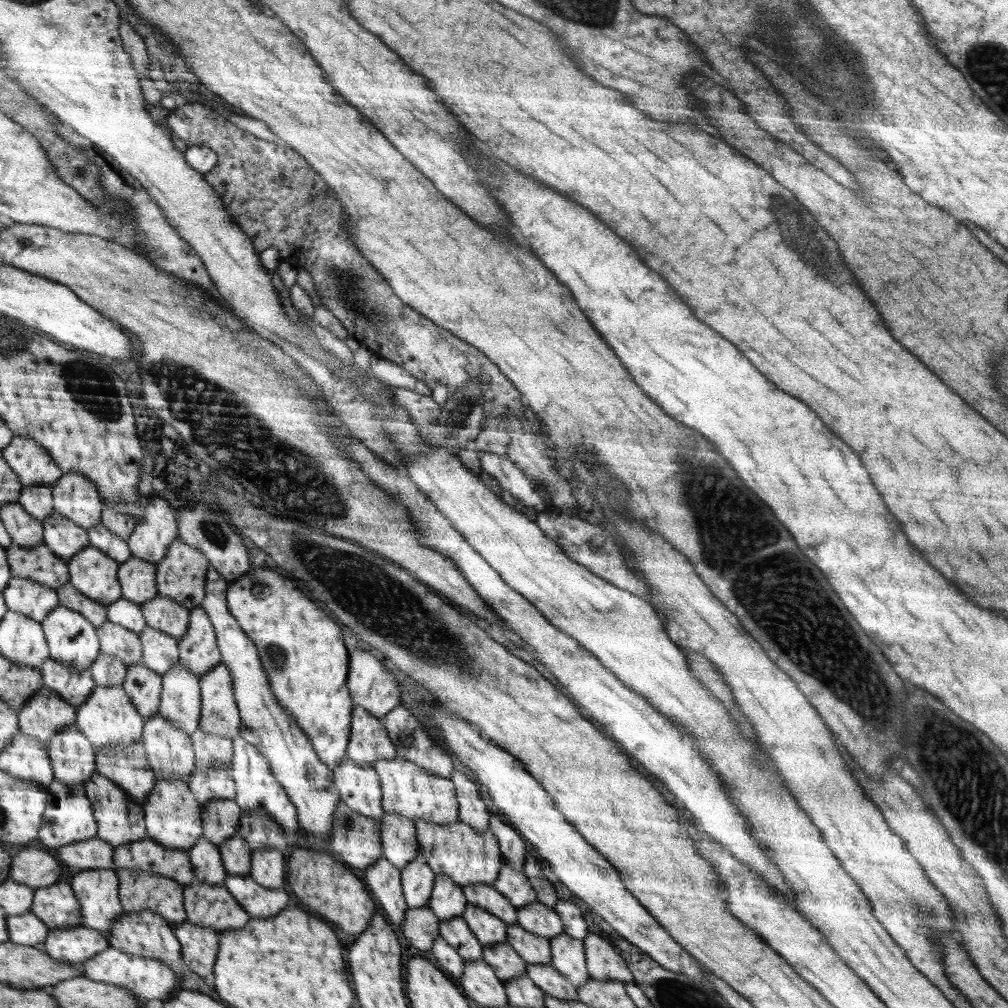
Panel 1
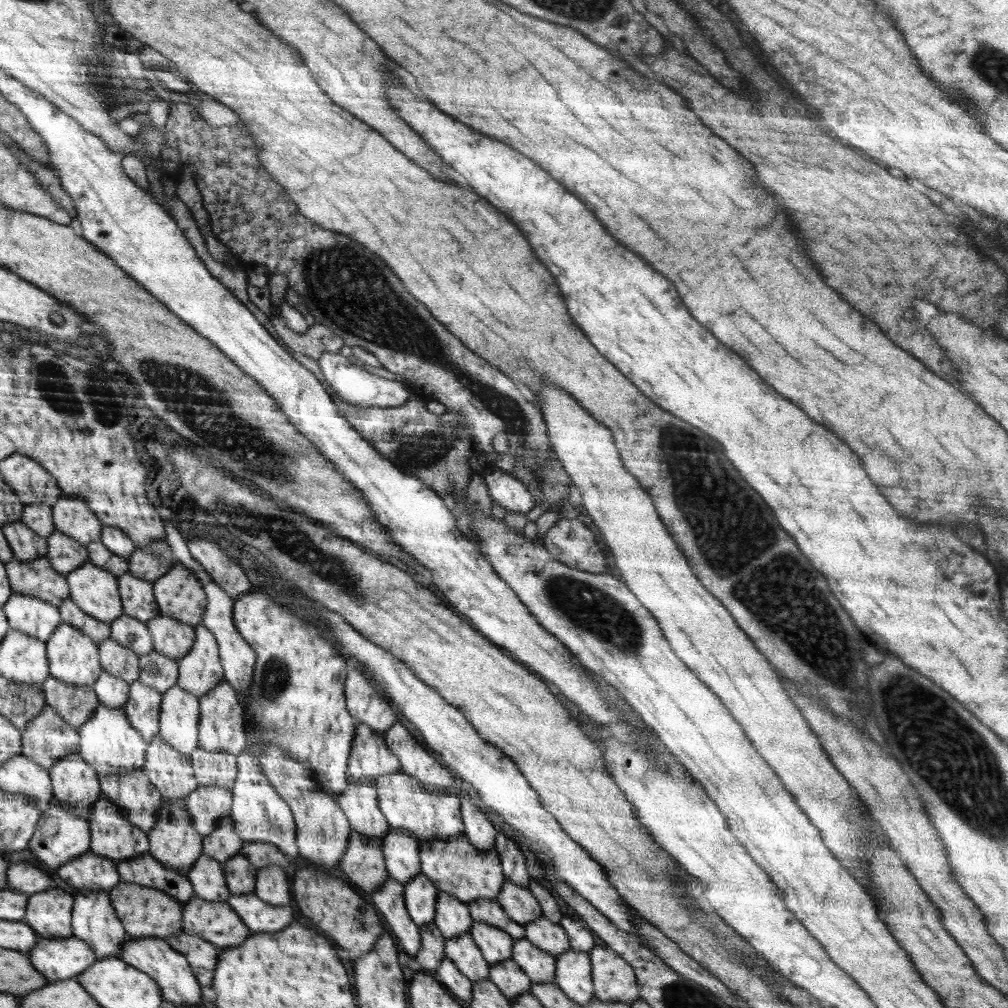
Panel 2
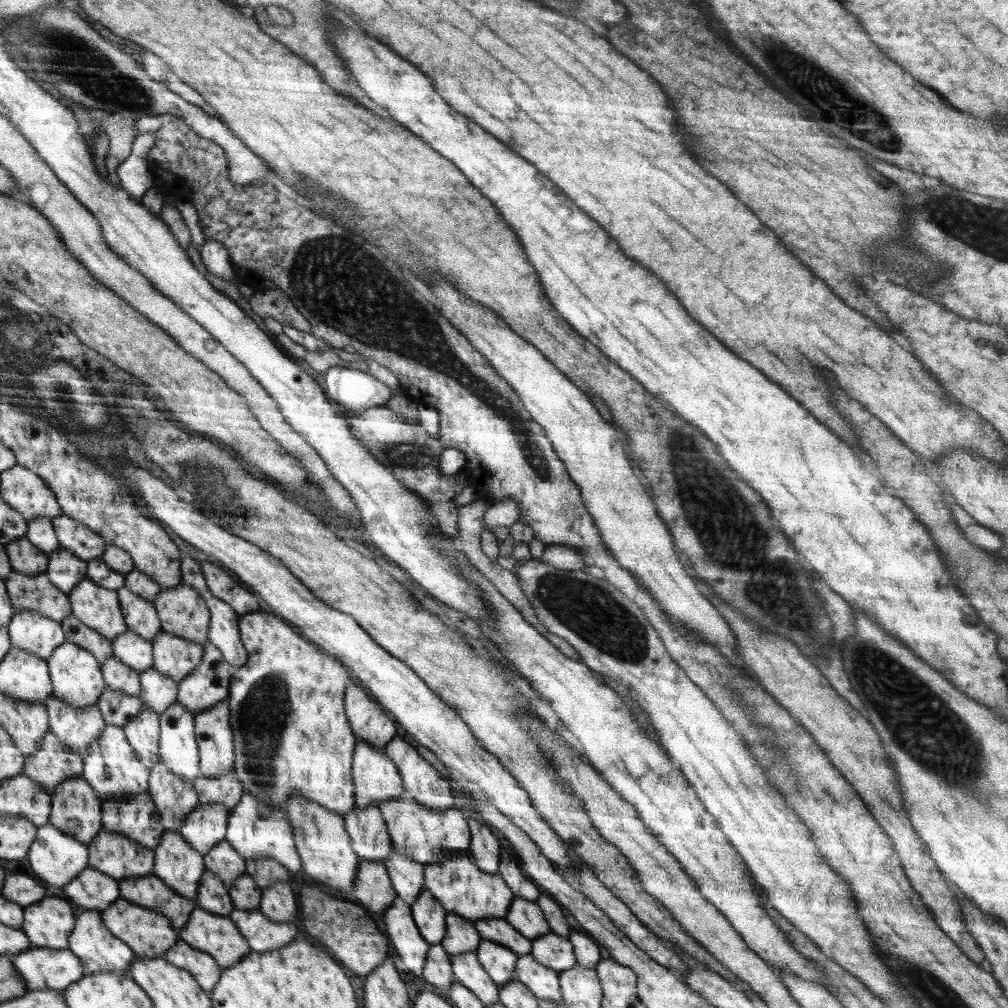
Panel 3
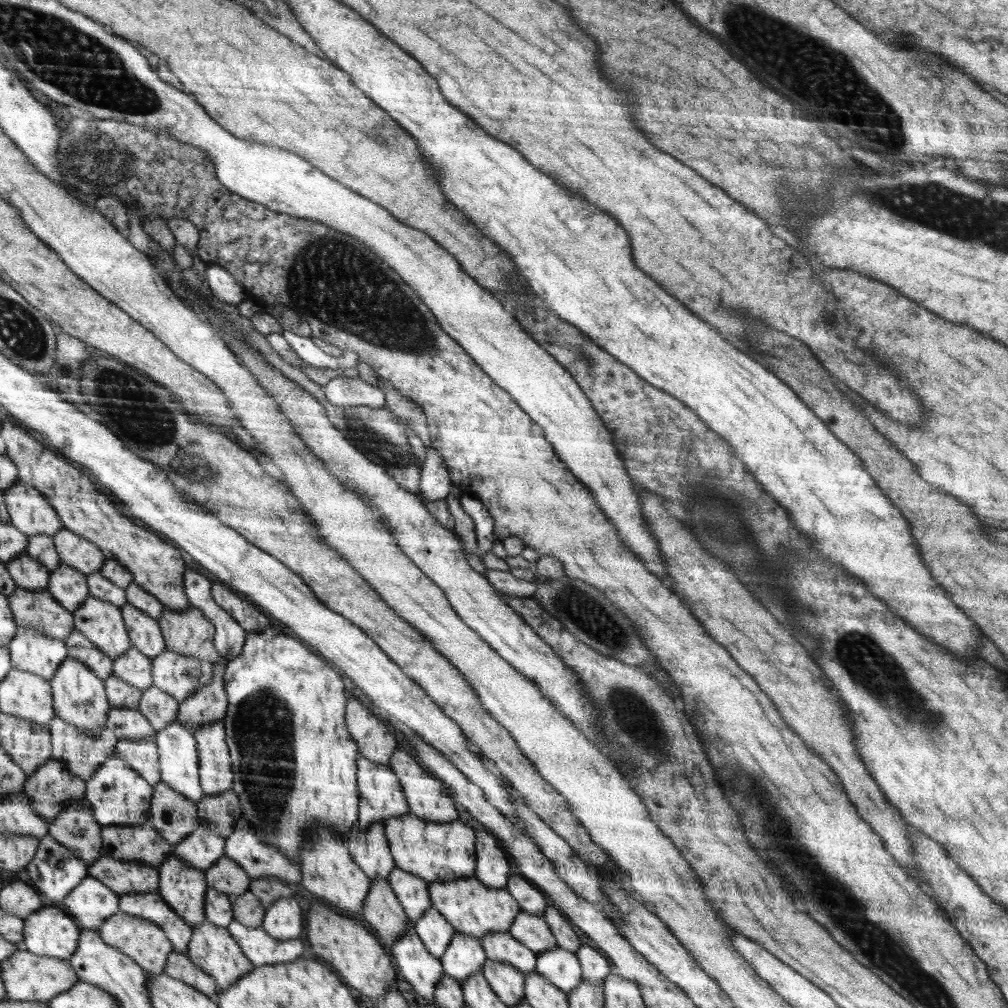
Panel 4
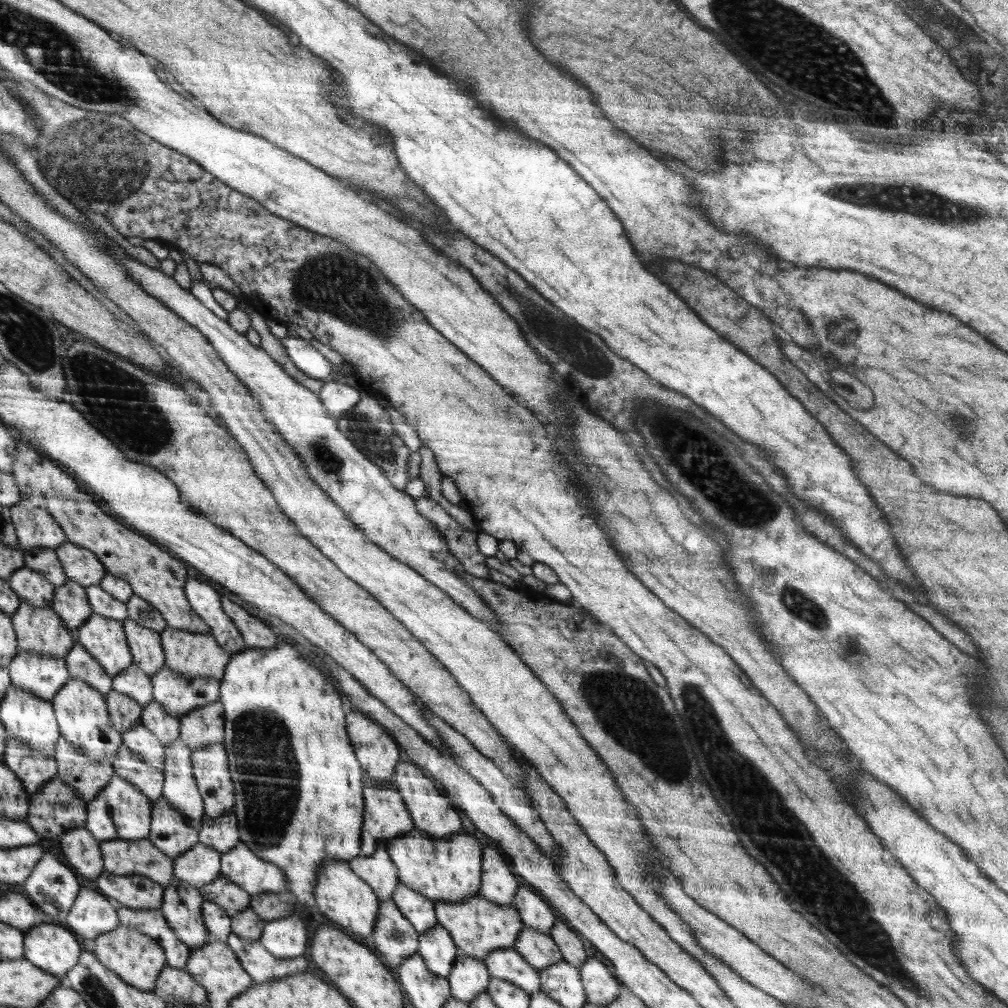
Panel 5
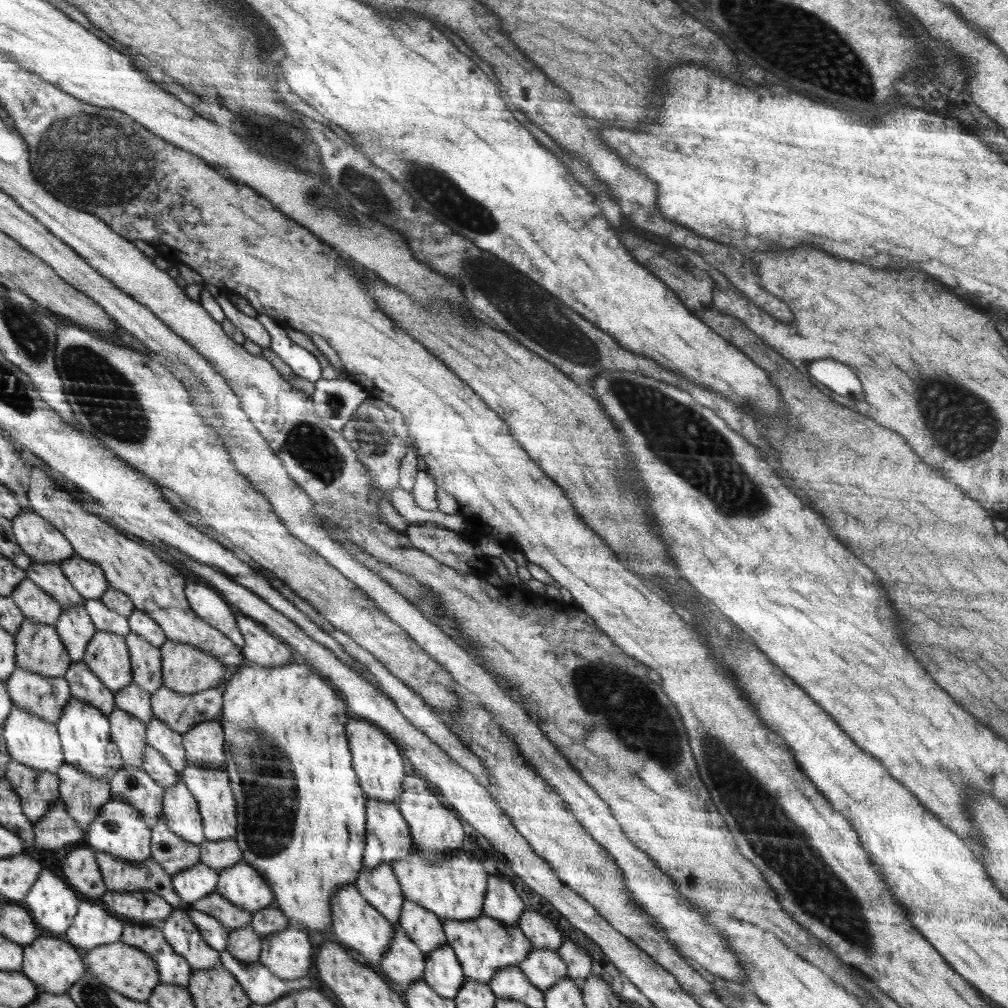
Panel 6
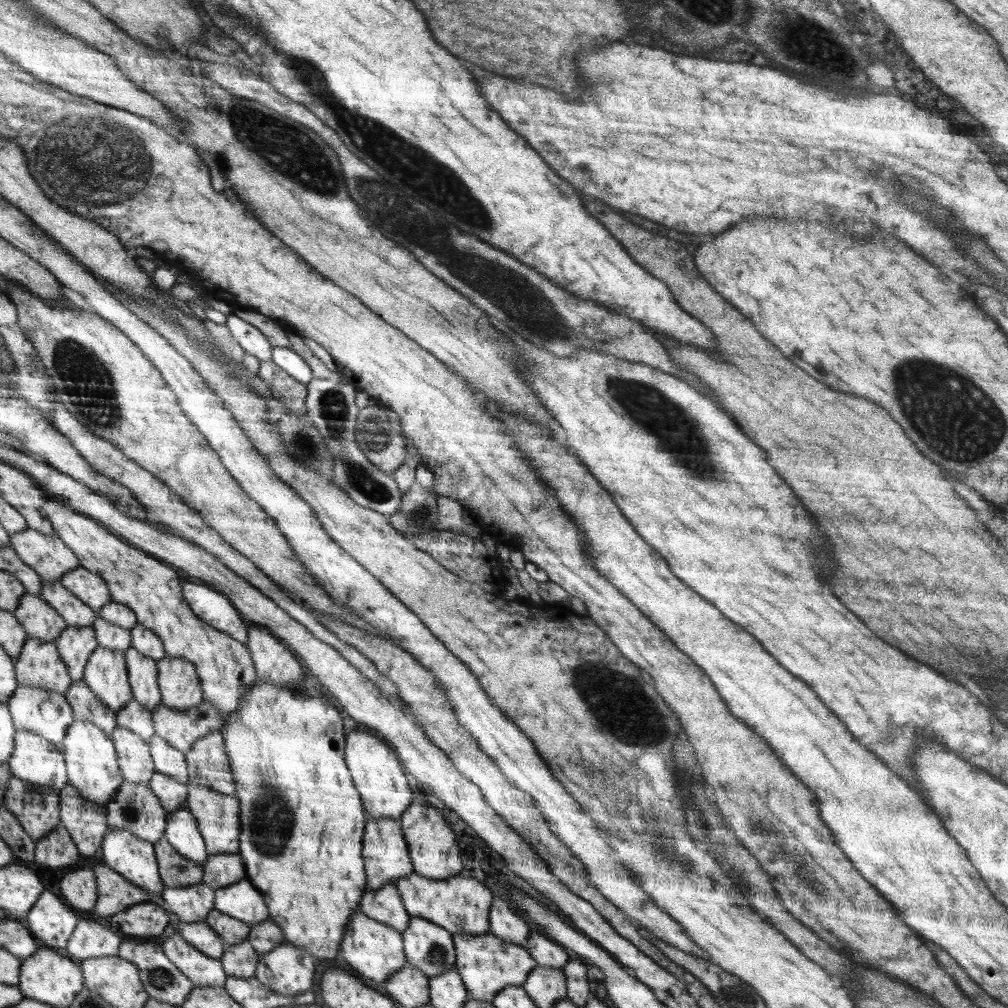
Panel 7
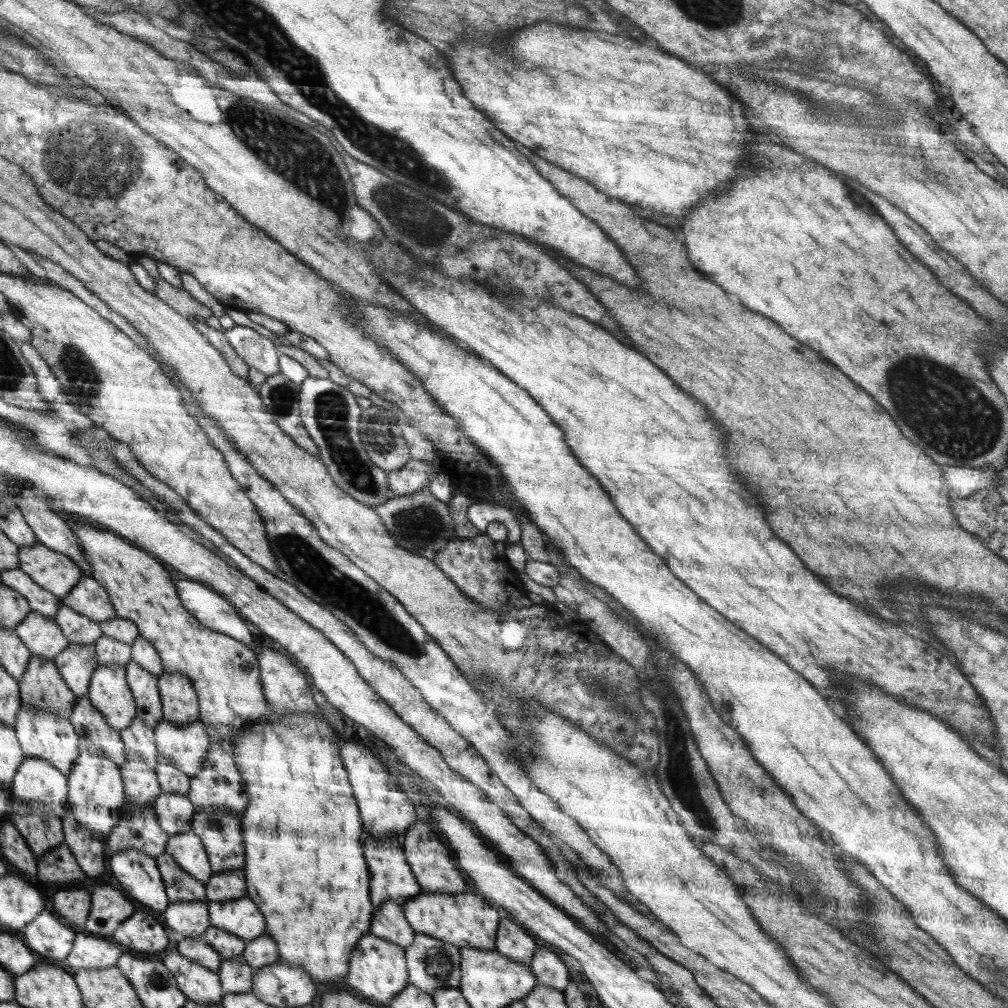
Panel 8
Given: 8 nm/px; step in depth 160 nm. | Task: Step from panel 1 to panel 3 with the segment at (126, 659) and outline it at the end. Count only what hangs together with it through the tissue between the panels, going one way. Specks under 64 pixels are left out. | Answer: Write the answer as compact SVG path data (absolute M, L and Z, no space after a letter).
M110 656L102 665L102 673L108 689L124 691L130 696L139 696L141 691L139 672L120 662L118 658Z

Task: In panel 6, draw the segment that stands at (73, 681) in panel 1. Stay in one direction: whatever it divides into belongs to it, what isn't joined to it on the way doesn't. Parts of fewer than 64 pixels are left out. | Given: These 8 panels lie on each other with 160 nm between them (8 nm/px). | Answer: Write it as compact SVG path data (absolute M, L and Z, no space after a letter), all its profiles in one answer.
M63 764L56 775L60 777L60 800L86 836L92 822L112 798L111 784L109 780L90 776L71 764Z

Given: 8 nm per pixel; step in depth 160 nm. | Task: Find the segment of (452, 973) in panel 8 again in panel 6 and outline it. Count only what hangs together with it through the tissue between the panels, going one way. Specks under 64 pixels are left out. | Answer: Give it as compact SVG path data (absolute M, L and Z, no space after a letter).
M405 898L399 915L405 935L419 945L424 956L447 943L443 921L436 913Z

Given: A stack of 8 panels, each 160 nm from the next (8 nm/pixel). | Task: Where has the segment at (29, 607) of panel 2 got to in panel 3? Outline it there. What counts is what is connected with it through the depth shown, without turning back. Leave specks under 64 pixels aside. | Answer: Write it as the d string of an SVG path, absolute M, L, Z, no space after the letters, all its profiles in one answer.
M15 611L7 629L12 647L21 648L44 661L66 639L60 621L36 611Z

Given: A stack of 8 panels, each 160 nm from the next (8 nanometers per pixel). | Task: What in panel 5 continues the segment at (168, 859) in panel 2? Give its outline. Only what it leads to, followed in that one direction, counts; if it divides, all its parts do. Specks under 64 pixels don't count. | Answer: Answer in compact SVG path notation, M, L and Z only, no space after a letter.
M175 876L170 886L163 891L163 904L159 909L166 917L172 932L190 950L208 944L208 929L204 926L201 913L203 901L203 895L197 888Z

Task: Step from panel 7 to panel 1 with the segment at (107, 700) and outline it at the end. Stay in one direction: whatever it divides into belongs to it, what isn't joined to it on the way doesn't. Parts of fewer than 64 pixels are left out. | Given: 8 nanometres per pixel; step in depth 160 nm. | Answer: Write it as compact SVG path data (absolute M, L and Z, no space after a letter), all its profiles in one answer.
M84 548L67 562L70 566L70 583L86 598L107 606L123 597L119 584L119 563L98 548Z

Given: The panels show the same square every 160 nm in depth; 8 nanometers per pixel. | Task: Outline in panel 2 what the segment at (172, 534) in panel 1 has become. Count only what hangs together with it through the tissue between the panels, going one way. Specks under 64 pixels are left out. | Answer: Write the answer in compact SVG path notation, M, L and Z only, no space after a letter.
M160 542L152 544L152 548L137 548L129 558L128 572L154 585L160 580L160 576L170 570L172 562L172 552L167 542Z

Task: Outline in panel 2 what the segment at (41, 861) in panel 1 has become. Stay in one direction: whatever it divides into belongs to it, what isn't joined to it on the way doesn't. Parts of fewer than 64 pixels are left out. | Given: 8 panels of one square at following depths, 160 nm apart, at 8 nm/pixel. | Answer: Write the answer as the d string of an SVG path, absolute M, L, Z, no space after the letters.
M29 862L12 864L10 878L8 878L8 888L14 892L25 894L27 897L38 895L50 886L50 876Z

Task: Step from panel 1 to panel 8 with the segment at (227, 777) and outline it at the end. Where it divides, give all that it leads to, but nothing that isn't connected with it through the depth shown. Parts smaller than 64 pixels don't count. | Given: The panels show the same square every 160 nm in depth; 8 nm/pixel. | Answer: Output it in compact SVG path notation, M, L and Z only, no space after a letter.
M206 901L170 902L163 919L179 937L198 938L211 925L208 909Z

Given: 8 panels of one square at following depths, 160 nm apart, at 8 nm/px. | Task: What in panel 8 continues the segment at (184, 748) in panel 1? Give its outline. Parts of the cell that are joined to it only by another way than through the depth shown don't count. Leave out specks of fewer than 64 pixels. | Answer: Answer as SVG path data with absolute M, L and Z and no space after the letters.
M166 851L155 859L170 902L209 902L203 881L196 880L195 877L188 874Z

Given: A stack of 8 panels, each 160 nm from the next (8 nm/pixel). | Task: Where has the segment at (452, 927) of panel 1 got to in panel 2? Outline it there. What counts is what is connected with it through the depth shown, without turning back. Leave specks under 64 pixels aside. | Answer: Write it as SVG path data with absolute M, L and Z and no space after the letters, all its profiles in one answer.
M470 933L446 939L446 956L473 984L489 978L491 967Z

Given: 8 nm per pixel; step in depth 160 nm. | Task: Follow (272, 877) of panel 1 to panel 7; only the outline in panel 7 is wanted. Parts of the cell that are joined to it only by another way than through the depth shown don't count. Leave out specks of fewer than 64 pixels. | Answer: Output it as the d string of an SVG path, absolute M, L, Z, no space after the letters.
M279 944L259 955L255 977L282 996L300 996L314 980L314 958L292 944Z

